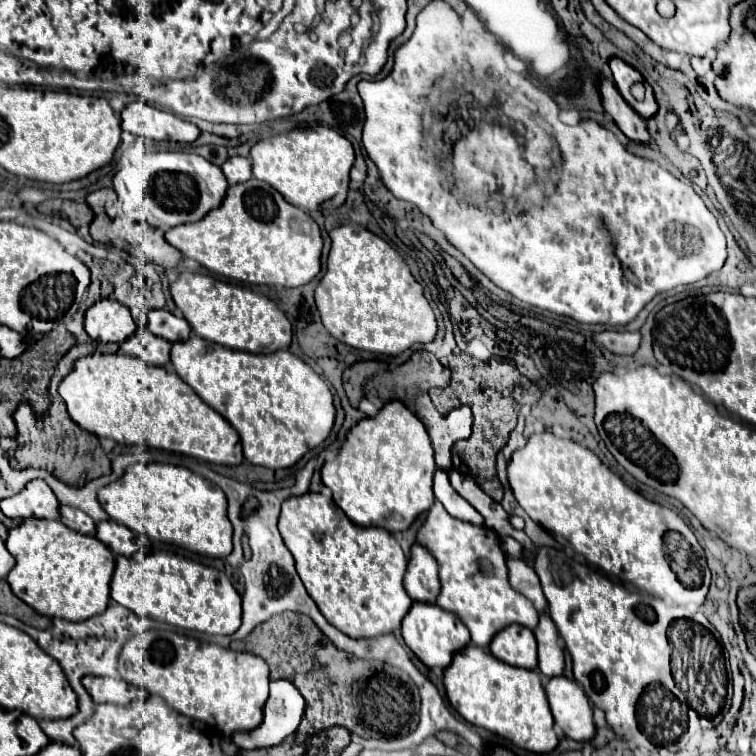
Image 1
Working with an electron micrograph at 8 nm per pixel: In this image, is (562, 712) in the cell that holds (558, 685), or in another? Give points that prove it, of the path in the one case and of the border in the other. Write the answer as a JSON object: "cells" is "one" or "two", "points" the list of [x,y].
{"cells":"one","points":[[560,699]]}

